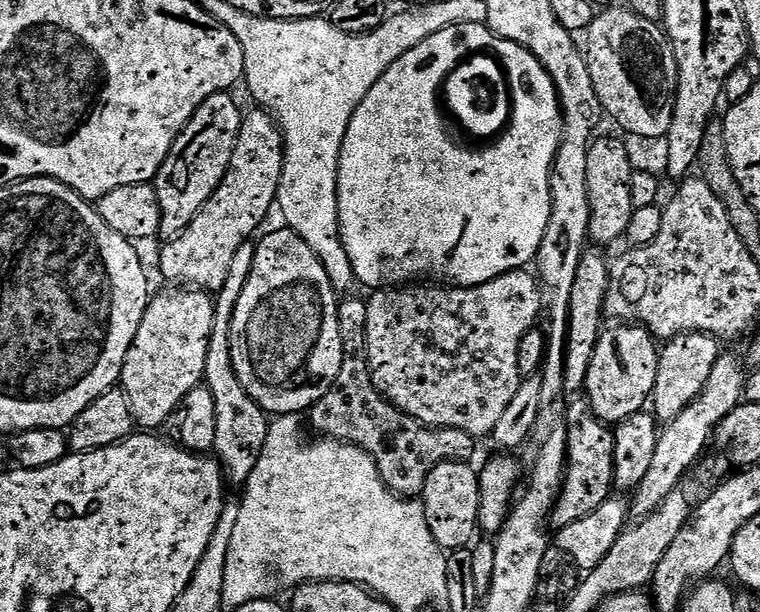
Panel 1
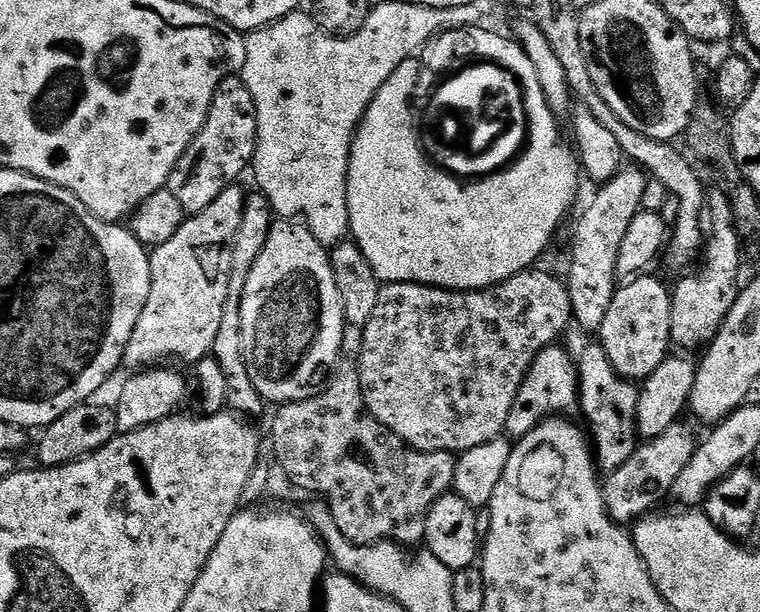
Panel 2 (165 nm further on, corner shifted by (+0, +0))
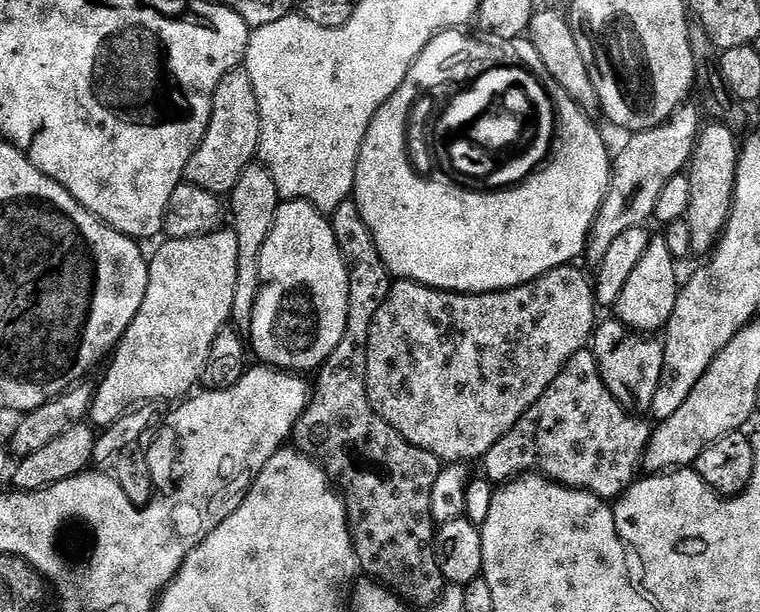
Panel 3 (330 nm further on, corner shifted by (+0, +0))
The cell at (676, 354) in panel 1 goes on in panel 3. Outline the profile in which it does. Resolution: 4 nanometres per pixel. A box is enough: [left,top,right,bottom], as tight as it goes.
[686,122,739,253]

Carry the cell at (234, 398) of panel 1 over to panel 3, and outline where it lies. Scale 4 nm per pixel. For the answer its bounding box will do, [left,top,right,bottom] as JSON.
[230,162,282,338]

